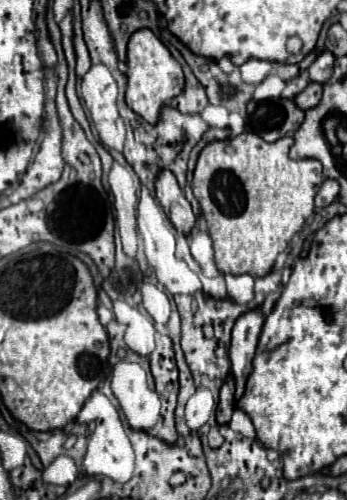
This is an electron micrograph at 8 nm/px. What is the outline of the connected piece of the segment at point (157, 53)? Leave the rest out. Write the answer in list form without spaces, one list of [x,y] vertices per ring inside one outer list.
[[[140,29],[128,41],[128,89],[126,89],[126,103],[132,107],[134,113],[144,117],[150,125],[158,123],[160,109],[168,105],[174,97],[178,97],[184,89],[184,73],[178,61],[170,55],[164,43],[150,31]]]

